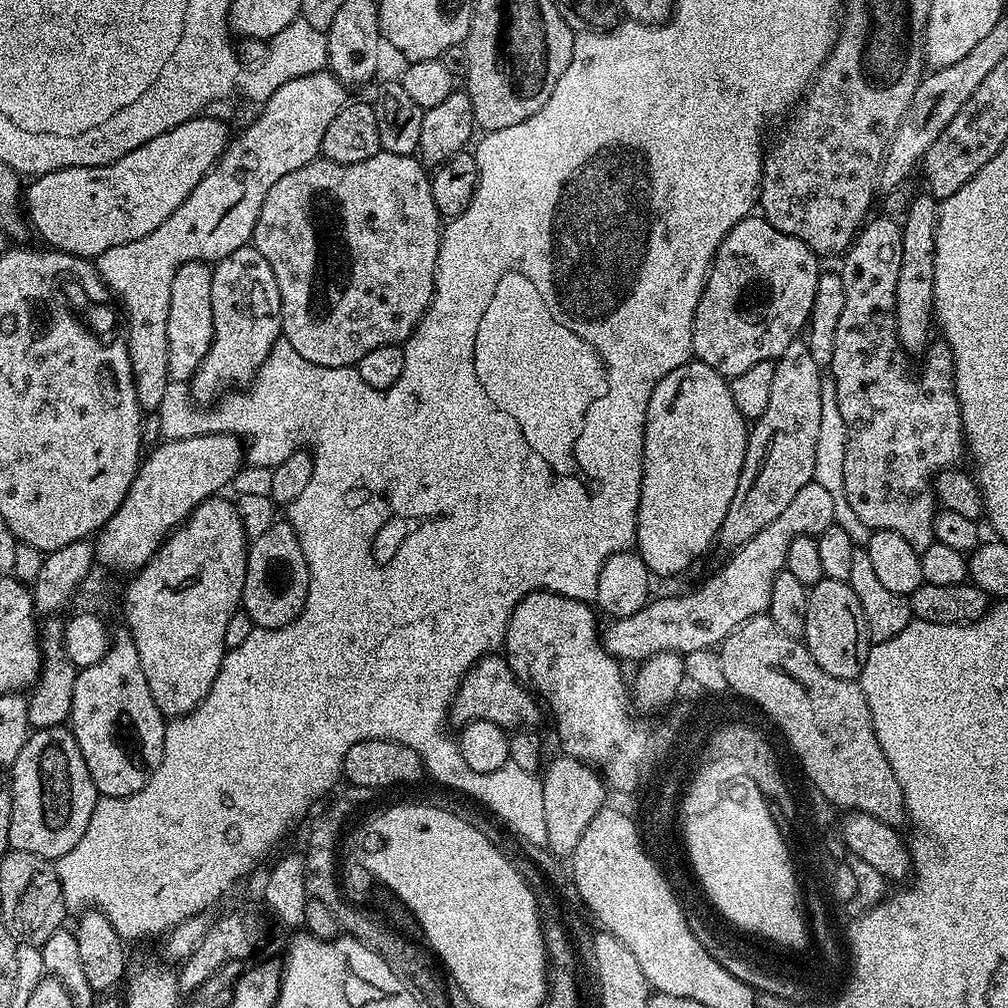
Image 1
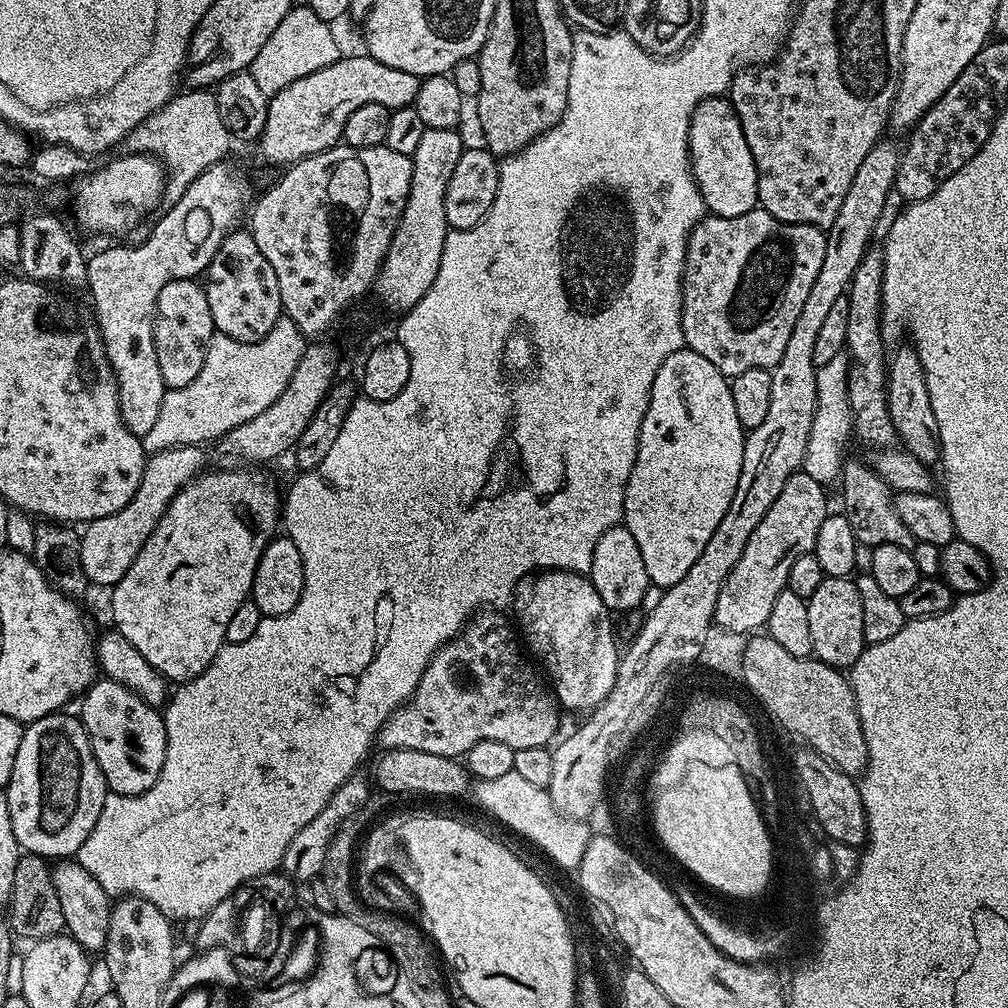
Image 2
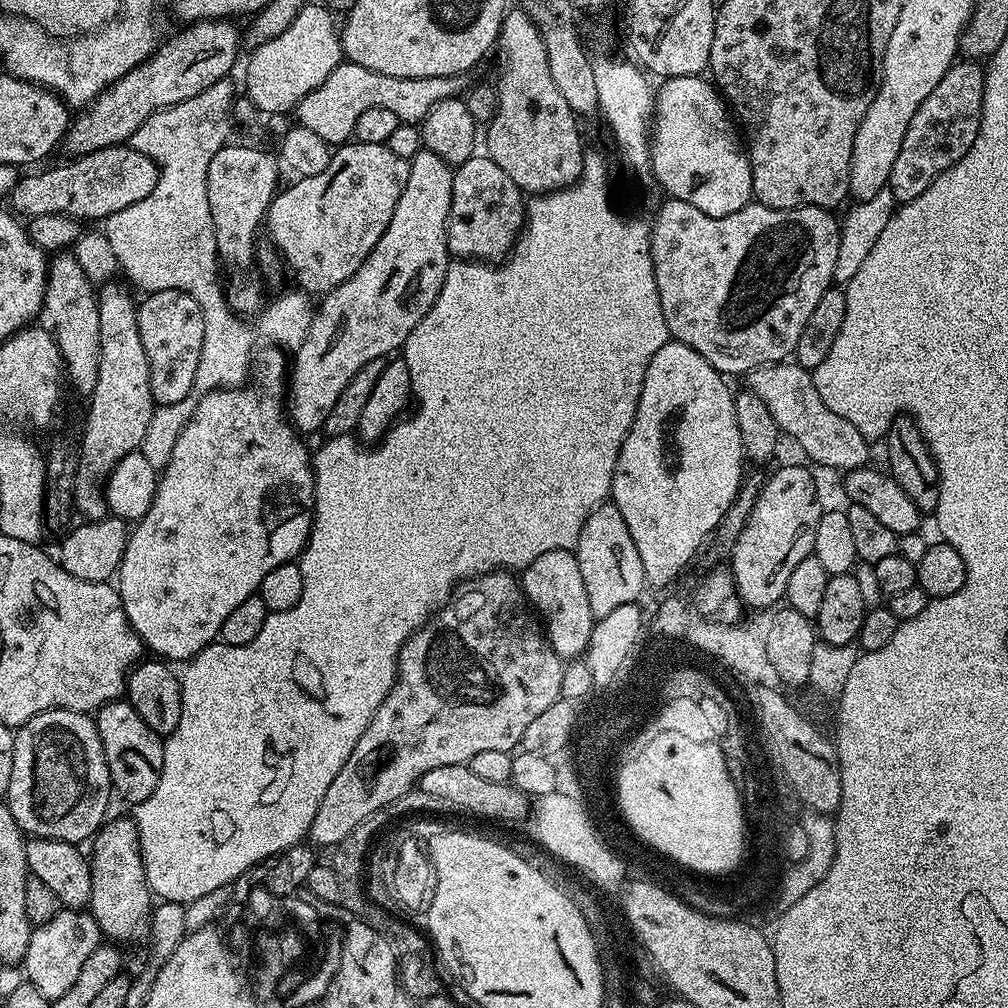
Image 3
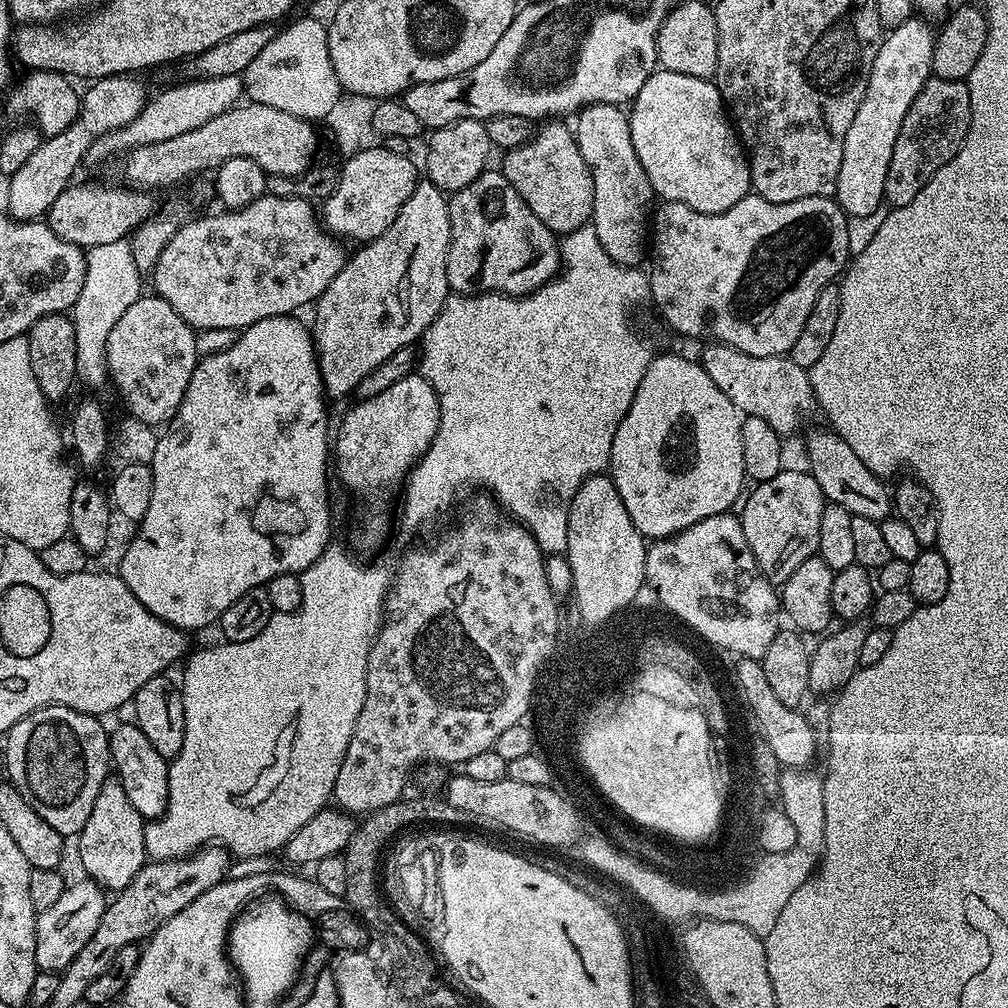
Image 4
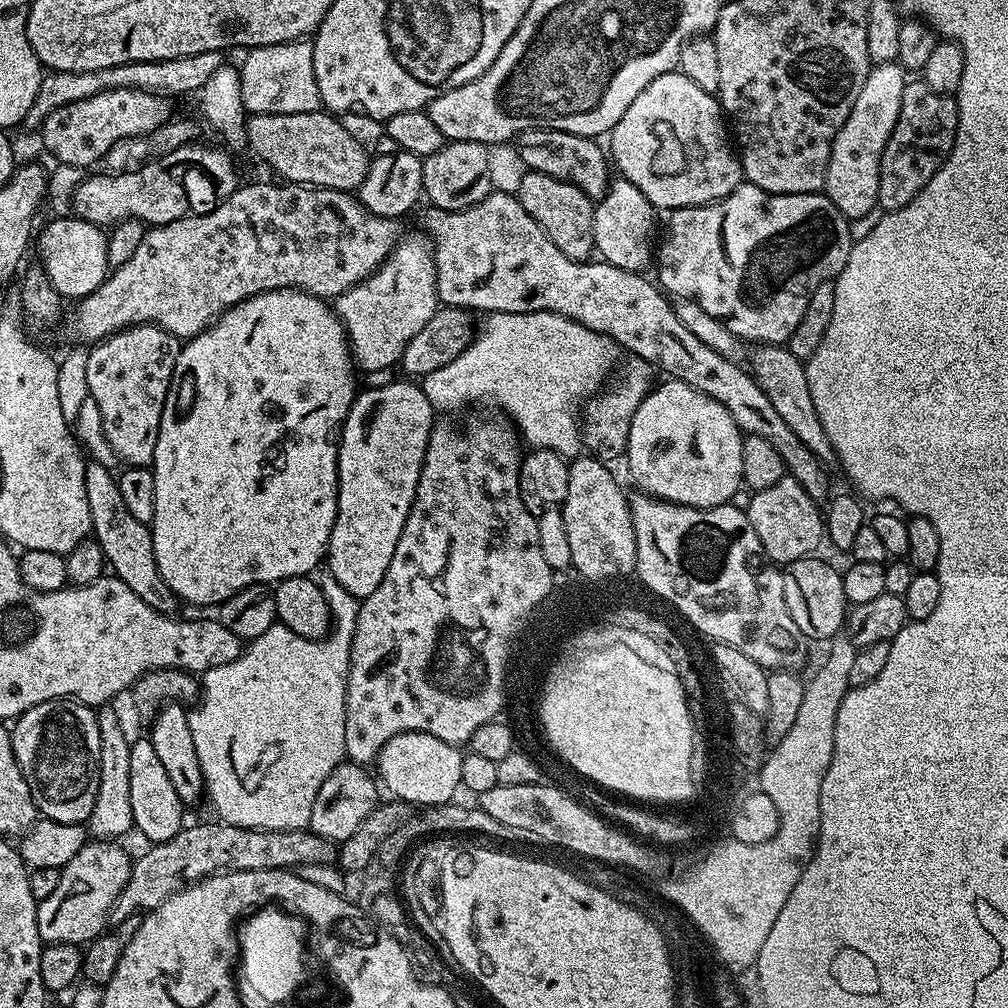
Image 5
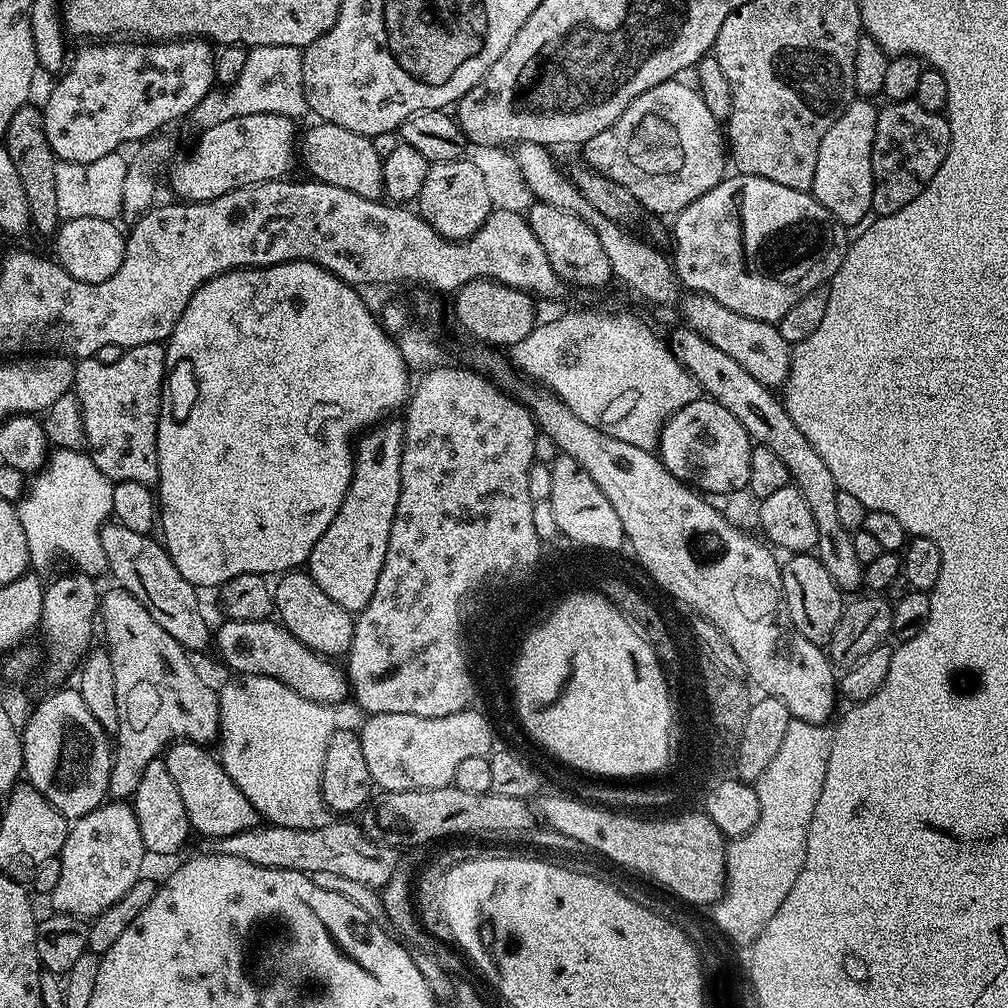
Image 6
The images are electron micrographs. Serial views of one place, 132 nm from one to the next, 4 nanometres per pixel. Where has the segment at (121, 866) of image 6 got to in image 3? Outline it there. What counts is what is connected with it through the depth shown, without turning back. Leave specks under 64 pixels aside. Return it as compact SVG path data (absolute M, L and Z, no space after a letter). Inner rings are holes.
M61 910L50 922L33 927L32 937L22 961L27 983L33 984L49 1002L62 998L78 978L82 962L99 948L102 933L94 918L84 910Z

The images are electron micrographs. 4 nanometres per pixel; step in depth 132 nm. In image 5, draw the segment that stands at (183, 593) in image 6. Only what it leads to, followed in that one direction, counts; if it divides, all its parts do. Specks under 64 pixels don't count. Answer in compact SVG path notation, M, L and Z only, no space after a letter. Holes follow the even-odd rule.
M88 462L85 463L84 473L86 474L86 502L90 506L92 523L91 535L102 550L111 571L122 582L126 582L126 586L130 586L130 590L134 590L134 594L138 594L138 598L146 602L146 606L165 614L175 613L178 597L172 593L170 586L166 586L162 574L158 574L151 527L138 522L138 518L130 514L126 501L122 499L122 490L113 469Z

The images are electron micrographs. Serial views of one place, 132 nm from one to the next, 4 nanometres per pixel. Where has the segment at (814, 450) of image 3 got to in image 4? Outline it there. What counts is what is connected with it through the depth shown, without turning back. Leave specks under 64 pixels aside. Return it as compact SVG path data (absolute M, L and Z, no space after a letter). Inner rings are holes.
M705 343L704 353L698 356L698 362L710 374L714 386L734 402L734 406L744 416L762 418L782 438L799 426L804 415L814 408L812 378L809 369L798 366L791 355L755 356L742 354L742 350L731 348L728 344Z

